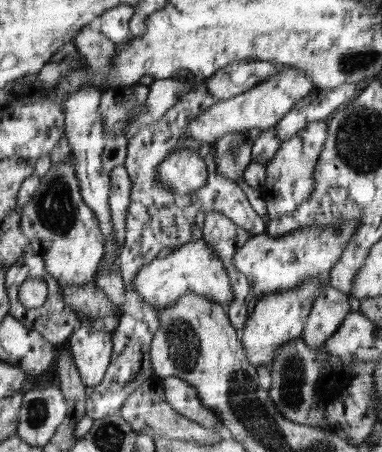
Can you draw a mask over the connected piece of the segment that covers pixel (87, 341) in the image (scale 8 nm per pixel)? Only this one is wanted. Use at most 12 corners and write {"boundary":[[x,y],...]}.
{"boundary":[[88,317],[66,345],[85,387],[102,384],[113,335],[90,331]]}

